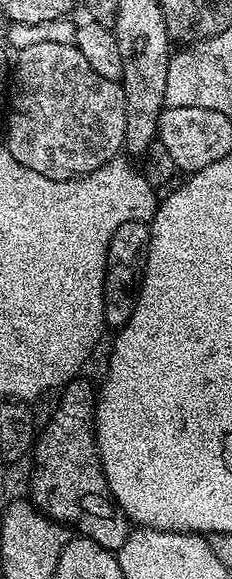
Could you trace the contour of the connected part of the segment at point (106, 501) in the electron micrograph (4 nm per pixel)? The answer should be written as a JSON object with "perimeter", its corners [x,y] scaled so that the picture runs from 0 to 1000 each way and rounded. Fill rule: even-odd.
{"perimeter":[[[328,651],[306,656],[302,661],[284,663],[250,677],[254,698],[237,703],[237,712],[220,717],[220,725],[211,722],[181,732],[181,744],[172,748],[172,762],[164,763],[164,813],[151,813],[151,832],[125,841],[129,867],[147,870],[164,881],[181,883],[207,896],[284,907],[293,912],[319,914],[328,910],[336,922],[345,926],[392,931],[418,941],[435,941],[457,948],[457,952],[483,955],[509,955],[517,948],[539,941],[547,926],[556,922],[556,898],[526,883],[513,881],[491,862],[478,860],[478,846],[461,843],[461,827],[444,822],[444,808],[427,805],[427,775],[409,770],[409,691],[418,687],[414,670],[401,667],[392,670],[392,661],[362,651]]]}

